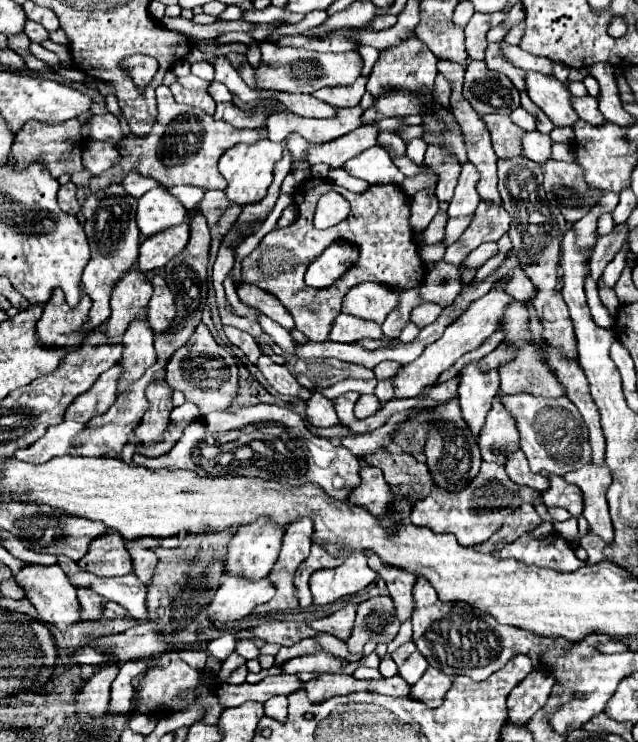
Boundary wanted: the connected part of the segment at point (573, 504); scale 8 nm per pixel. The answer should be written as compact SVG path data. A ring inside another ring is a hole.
M543 474L549 478L551 486L547 492L543 492L543 500L545 500L545 506L561 506L565 508L573 518L581 516L583 512L583 494L575 484L569 484L565 482L561 476L549 476L549 474Z

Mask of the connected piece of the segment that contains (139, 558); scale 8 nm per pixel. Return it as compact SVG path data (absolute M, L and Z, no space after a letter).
M131 546L129 552L131 552L131 558L133 558L133 570L135 570L137 578L143 584L147 584L151 580L151 576L153 576L153 570L155 570L159 558L155 556L153 550L141 548L141 546Z

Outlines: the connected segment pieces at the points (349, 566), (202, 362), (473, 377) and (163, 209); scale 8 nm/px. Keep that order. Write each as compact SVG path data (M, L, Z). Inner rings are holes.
M353 554L341 566L331 570L317 570L311 576L309 586L313 594L313 604L323 606L343 596L357 594L365 586L369 586L375 578L377 574L367 566L367 556Z
M199 324L193 338L171 356L165 380L173 390L181 390L189 402L197 404L201 416L215 410L227 410L239 392L239 372L233 356L213 340L205 324Z
M467 364L461 370L459 384L459 406L461 416L467 422L471 434L477 438L483 430L487 412L491 410L493 398L499 392L499 374L497 370L481 372L477 364Z
M165 188L147 192L147 204L139 204L139 230L143 236L153 236L161 230L177 226L185 220L187 210Z

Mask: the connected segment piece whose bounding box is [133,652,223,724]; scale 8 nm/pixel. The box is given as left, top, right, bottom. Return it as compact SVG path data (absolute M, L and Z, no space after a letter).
M177 652L171 654L171 664L149 668L149 670L143 672L139 678L135 678L133 684L135 684L135 706L137 706L141 712L147 712L147 710L159 712L161 706L167 706L167 710L171 710L171 712L185 708L187 704L177 698L177 694L183 692L183 690L197 690L197 700L195 700L195 702L207 706L207 714L205 714L203 722L215 724L215 722L219 720L221 712L223 712L223 708L217 704L215 692L211 694L211 690L201 684L201 672L197 672L197 670L193 670L189 664L185 664L185 662L179 658Z

